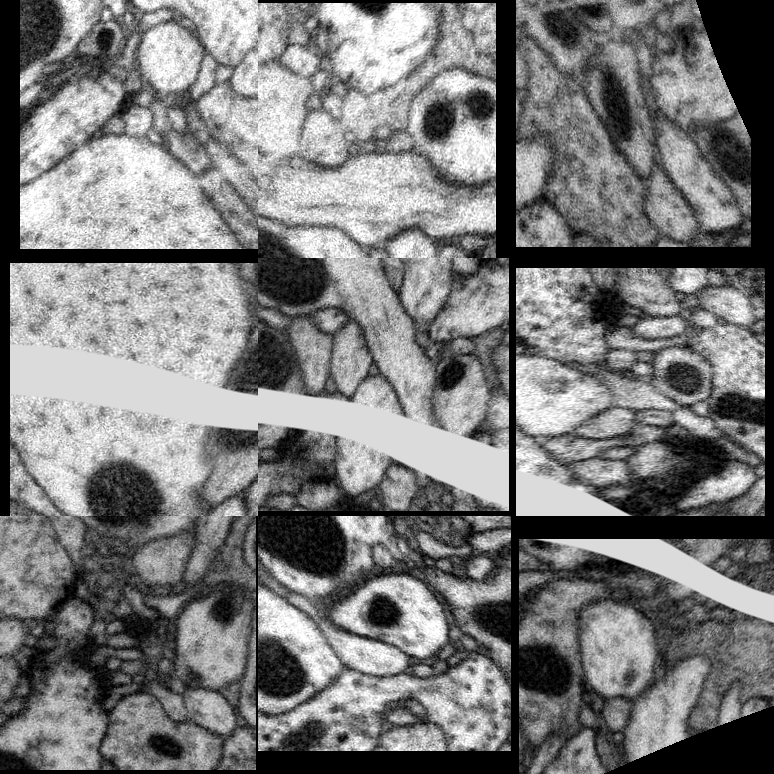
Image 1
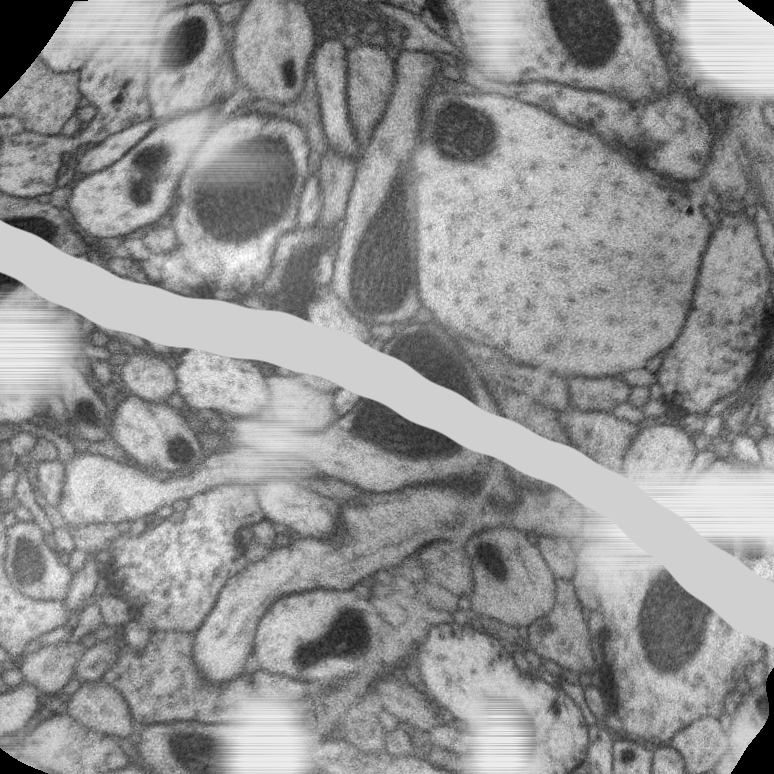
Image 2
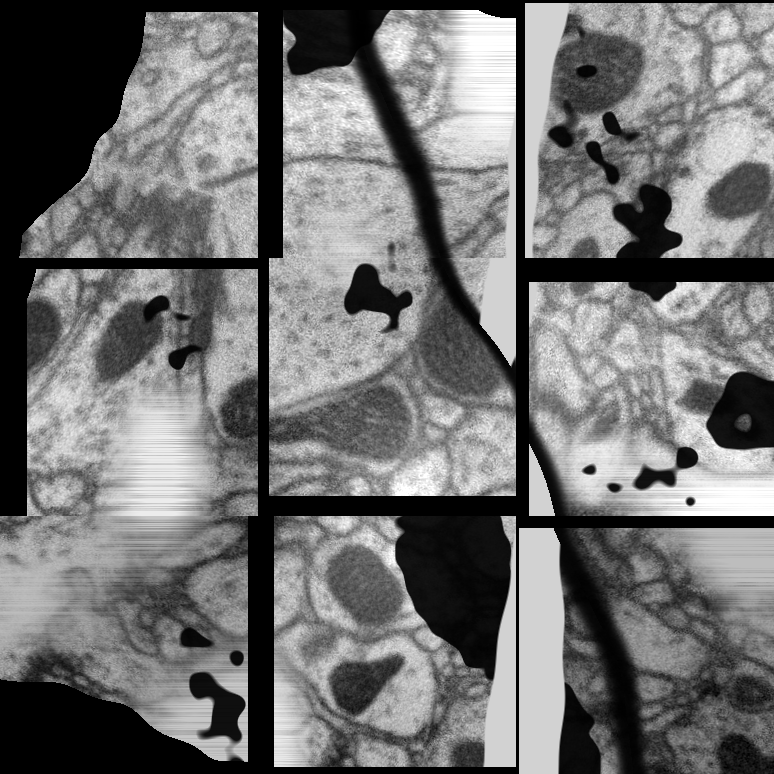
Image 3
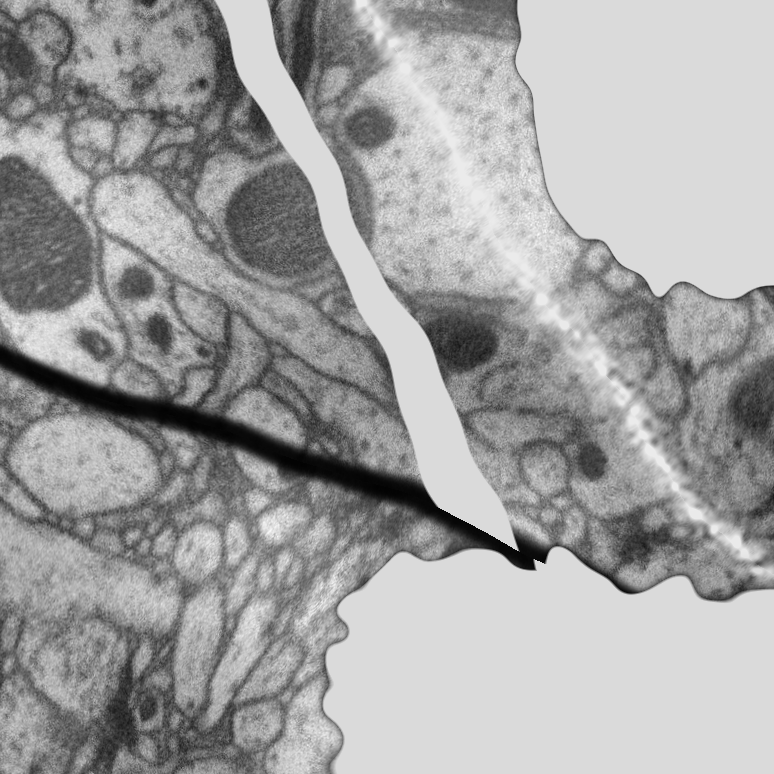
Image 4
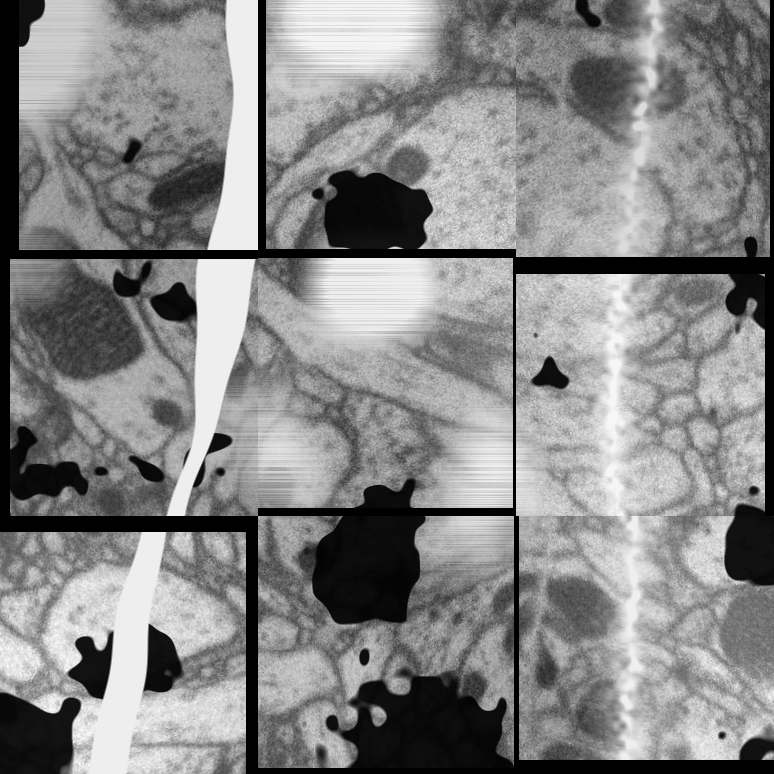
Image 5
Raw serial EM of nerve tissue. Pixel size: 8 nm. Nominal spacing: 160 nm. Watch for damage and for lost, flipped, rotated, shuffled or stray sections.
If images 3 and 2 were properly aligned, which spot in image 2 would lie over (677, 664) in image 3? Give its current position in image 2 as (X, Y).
(76, 522)

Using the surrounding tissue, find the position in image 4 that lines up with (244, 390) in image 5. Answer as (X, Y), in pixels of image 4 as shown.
(187, 341)

